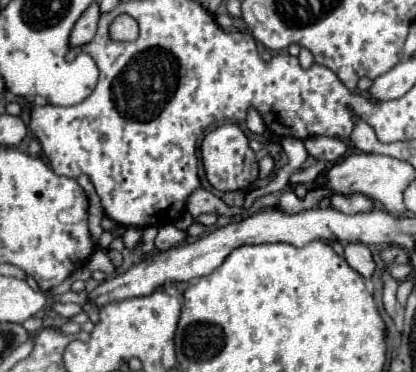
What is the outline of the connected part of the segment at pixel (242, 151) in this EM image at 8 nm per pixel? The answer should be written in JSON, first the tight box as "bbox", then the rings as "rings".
{"bbox":[200,123,258,191],"rings":[[[226,123],[226,125],[220,125],[220,127],[212,129],[204,137],[200,149],[202,149],[204,171],[206,171],[206,177],[208,177],[212,187],[216,187],[220,191],[234,191],[234,189],[242,189],[242,187],[246,187],[246,185],[250,185],[252,181],[258,179],[256,155],[248,147],[248,139],[238,125]]]}

